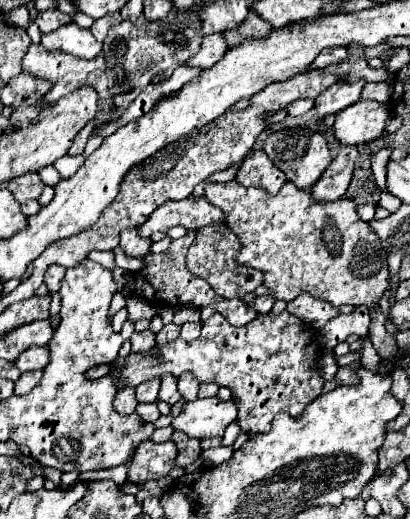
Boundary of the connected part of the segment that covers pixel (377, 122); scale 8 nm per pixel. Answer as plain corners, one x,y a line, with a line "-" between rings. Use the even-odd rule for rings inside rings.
358,100
356,104
340,110
334,122
334,136
342,144
368,144
376,140
386,126
388,112
380,102

